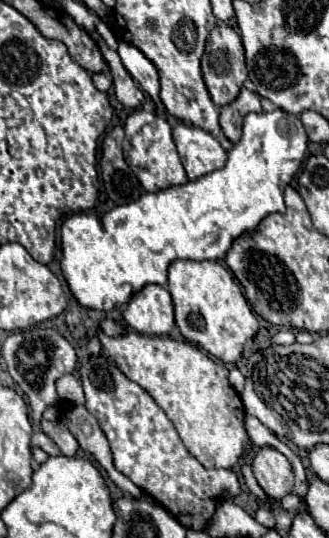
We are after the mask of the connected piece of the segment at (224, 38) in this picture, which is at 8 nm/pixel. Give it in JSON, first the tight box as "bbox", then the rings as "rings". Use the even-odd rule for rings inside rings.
{"bbox":[202,25,246,107],"rings":[[[216,25],[208,39],[206,39],[206,51],[202,55],[202,73],[204,73],[204,81],[208,85],[210,97],[212,101],[222,107],[228,105],[230,101],[234,101],[242,89],[242,83],[246,81],[246,61],[244,61],[244,47],[242,47],[242,39],[240,35],[228,25]]]}

